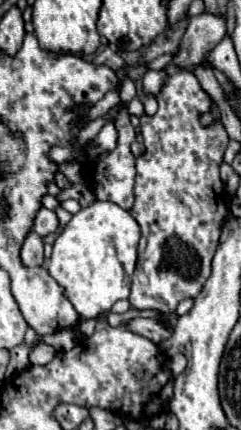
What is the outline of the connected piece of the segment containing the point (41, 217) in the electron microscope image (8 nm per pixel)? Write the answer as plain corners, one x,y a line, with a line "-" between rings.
40,208
40,210
38,210
38,214
36,214
36,218
34,218
32,230
34,230
38,236
46,238
46,236
54,234
54,232
56,232
56,228
58,228
58,216
54,214
54,210

